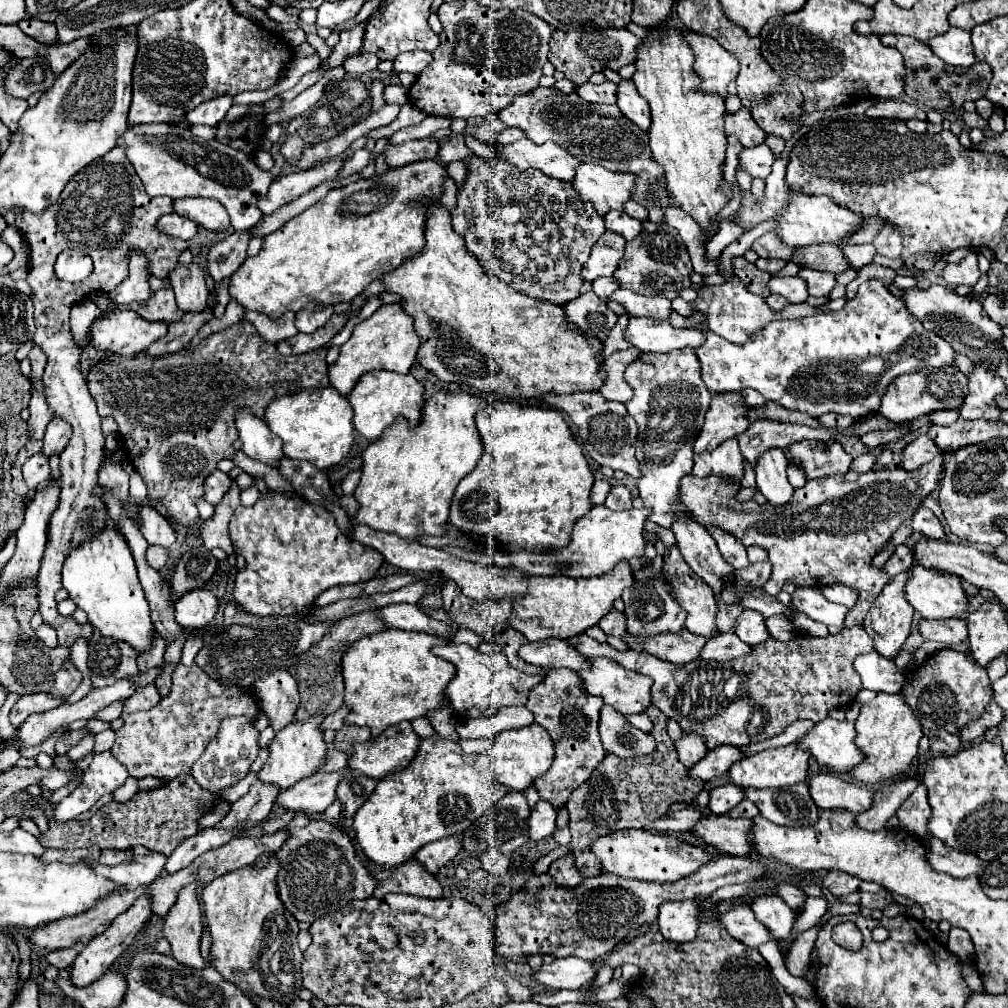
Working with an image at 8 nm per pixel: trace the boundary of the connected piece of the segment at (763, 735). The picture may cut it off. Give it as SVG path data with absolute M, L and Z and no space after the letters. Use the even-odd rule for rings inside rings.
M862 626L844 628L840 634L830 634L826 638L816 638L816 636L808 636L808 634L798 634L792 642L778 642L774 638L768 638L766 642L754 646L754 652L750 656L732 660L728 666L724 666L724 662L716 662L716 660L672 664L672 662L660 660L648 652L638 652L638 650L618 652L612 646L600 644L586 634L580 634L578 638L568 638L568 640L574 642L574 646L578 646L578 650L582 650L582 654L586 654L586 656L606 656L606 658L626 666L628 670L650 676L654 680L654 684L652 684L654 706L660 708L660 712L664 712L668 718L676 720L686 734L702 736L708 750L714 750L722 744L732 744L732 746L756 744L756 742L762 742L762 740L782 734L796 720L806 718L812 722L820 722L830 714L830 710L850 706L856 700L856 694L862 690L862 682L860 682L856 670L852 668L852 662L858 654L866 654L866 652L874 650L872 640ZM724 668L730 668L734 674L738 674L742 678L746 692L740 698L726 698Z

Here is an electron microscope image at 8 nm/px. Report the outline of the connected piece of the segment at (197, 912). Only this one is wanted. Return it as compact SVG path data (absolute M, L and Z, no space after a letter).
M204 884L186 886L178 896L178 902L164 918L164 936L172 946L172 958L192 970L204 970L206 960L200 956L200 932L202 932L202 908L198 904L198 892Z

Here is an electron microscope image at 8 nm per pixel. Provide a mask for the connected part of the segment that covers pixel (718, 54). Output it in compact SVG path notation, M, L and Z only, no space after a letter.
M686 32L684 40L696 56L694 72L700 76L700 90L726 96L726 86L738 74L738 60L728 54L712 36Z

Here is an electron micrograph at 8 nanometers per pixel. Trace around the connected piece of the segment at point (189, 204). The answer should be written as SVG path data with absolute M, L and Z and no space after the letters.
M178 198L174 200L174 212L214 232L222 232L230 224L226 208L210 198Z

